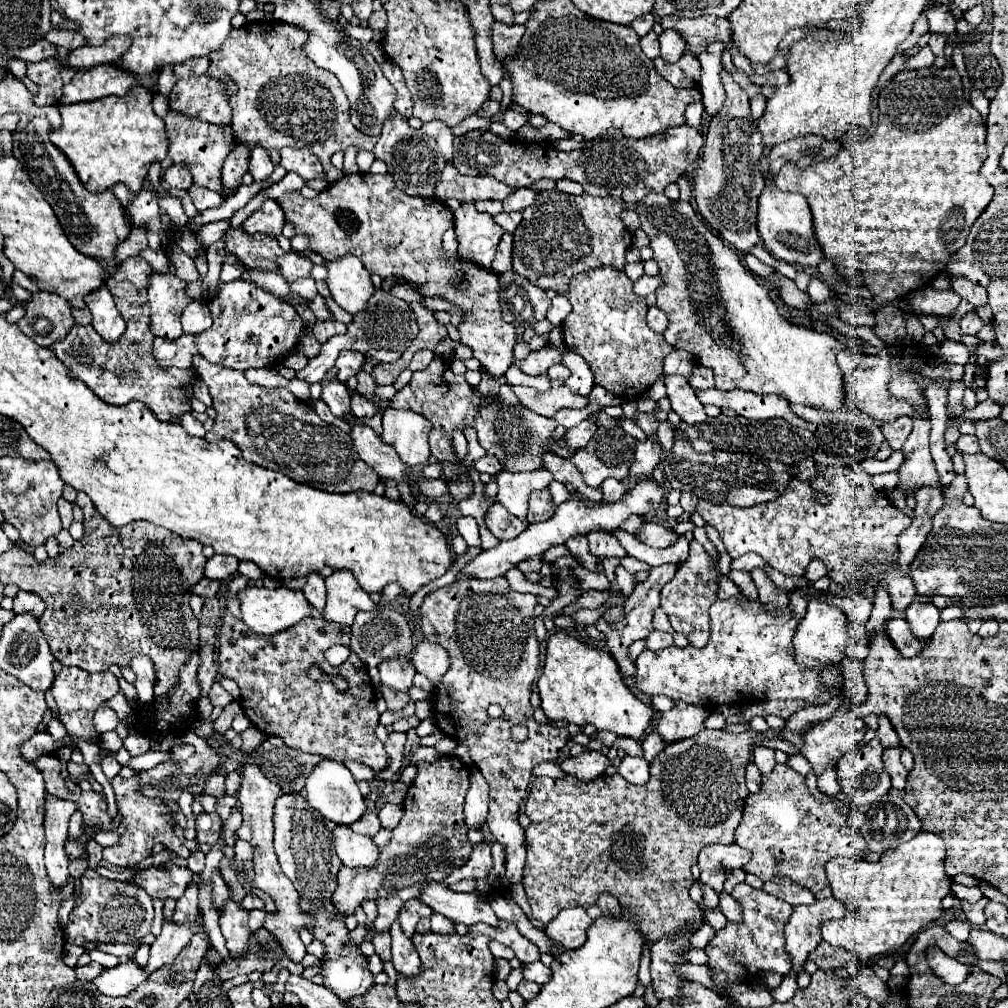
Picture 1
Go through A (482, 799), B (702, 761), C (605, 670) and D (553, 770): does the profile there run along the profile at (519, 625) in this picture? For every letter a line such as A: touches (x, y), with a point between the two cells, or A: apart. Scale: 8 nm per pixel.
A: touches (488, 790)
B: touches (526, 794)
C: touches (537, 678)
D: touches (541, 763)

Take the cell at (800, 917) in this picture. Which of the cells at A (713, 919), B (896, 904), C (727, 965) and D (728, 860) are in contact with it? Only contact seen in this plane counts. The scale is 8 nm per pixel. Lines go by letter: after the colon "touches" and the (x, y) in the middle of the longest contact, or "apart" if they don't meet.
A: apart
B: touches (833, 919)
C: touches (785, 941)
D: apart

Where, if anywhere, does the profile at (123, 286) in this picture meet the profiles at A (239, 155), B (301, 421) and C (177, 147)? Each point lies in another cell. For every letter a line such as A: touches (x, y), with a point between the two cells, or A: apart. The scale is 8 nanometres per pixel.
A: apart
B: touches (196, 371)
C: apart

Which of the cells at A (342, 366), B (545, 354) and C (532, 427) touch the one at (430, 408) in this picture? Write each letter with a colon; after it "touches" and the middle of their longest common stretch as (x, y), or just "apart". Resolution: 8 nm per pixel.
A: apart
B: apart
C: touches (474, 414)

